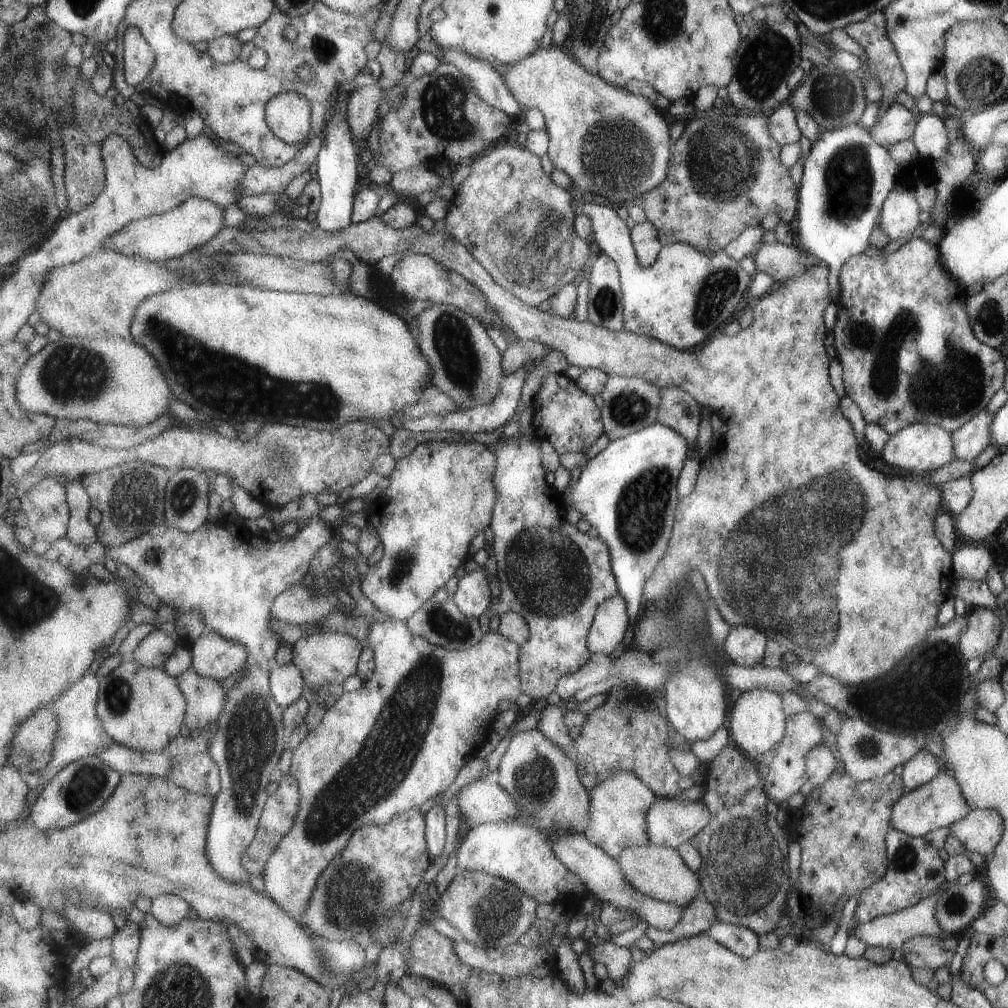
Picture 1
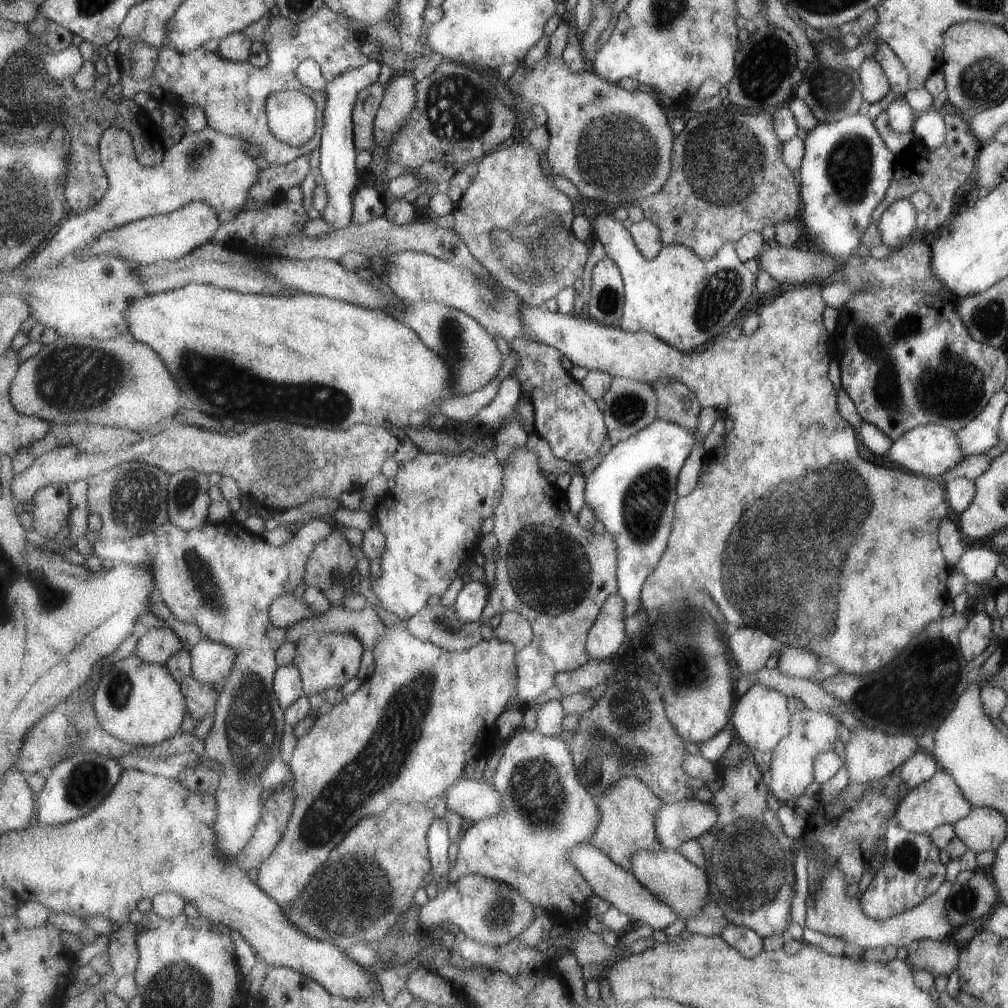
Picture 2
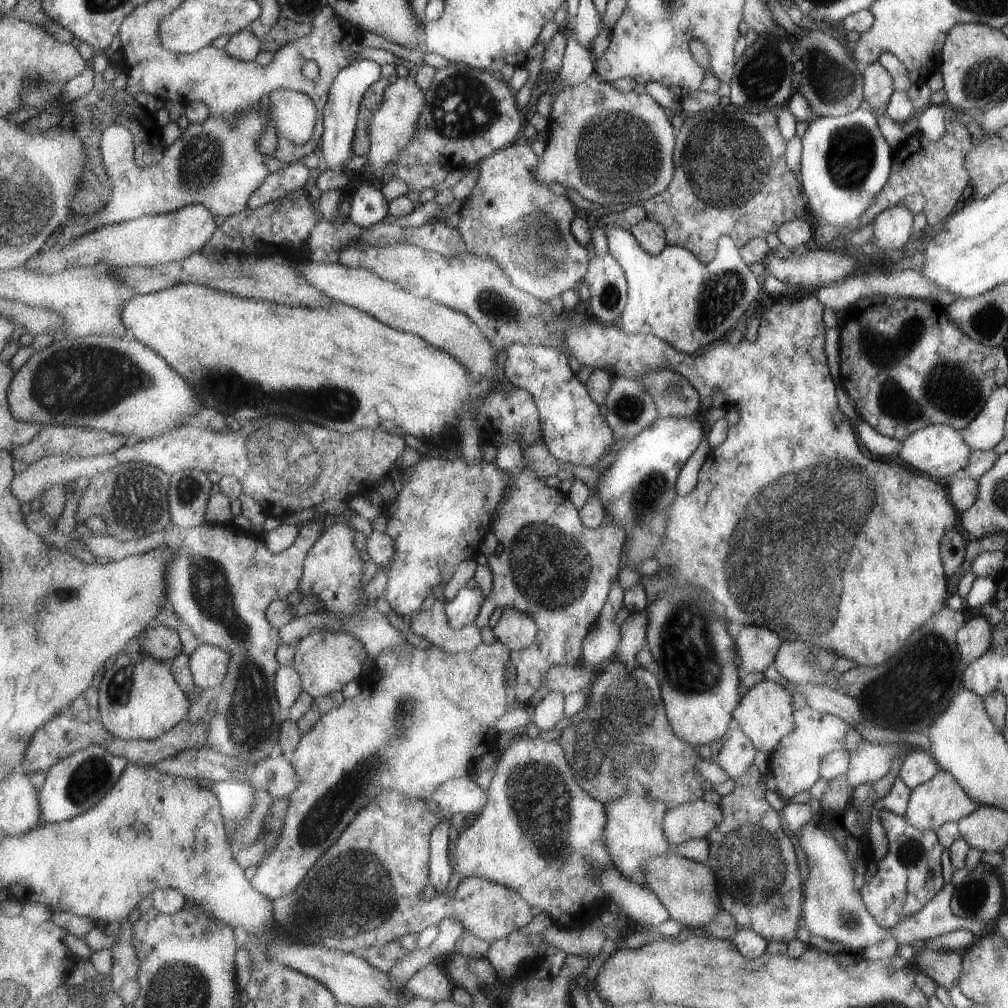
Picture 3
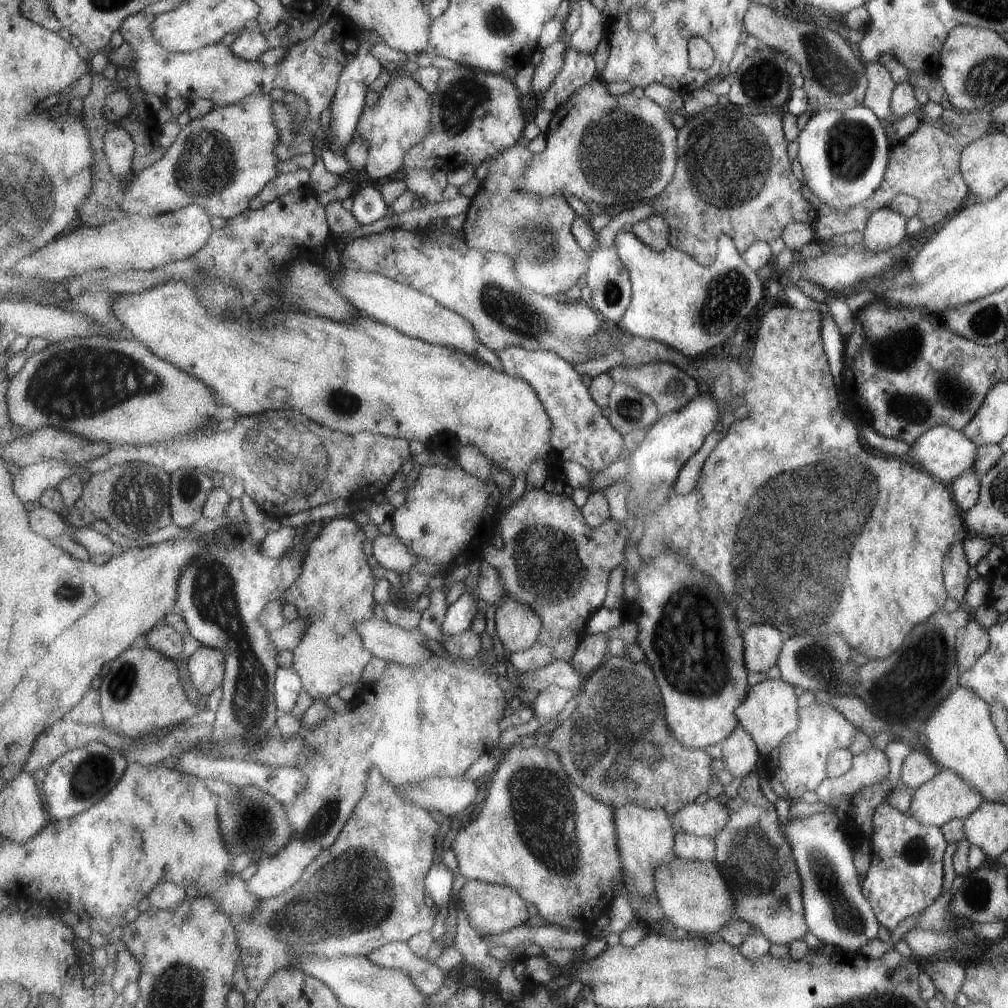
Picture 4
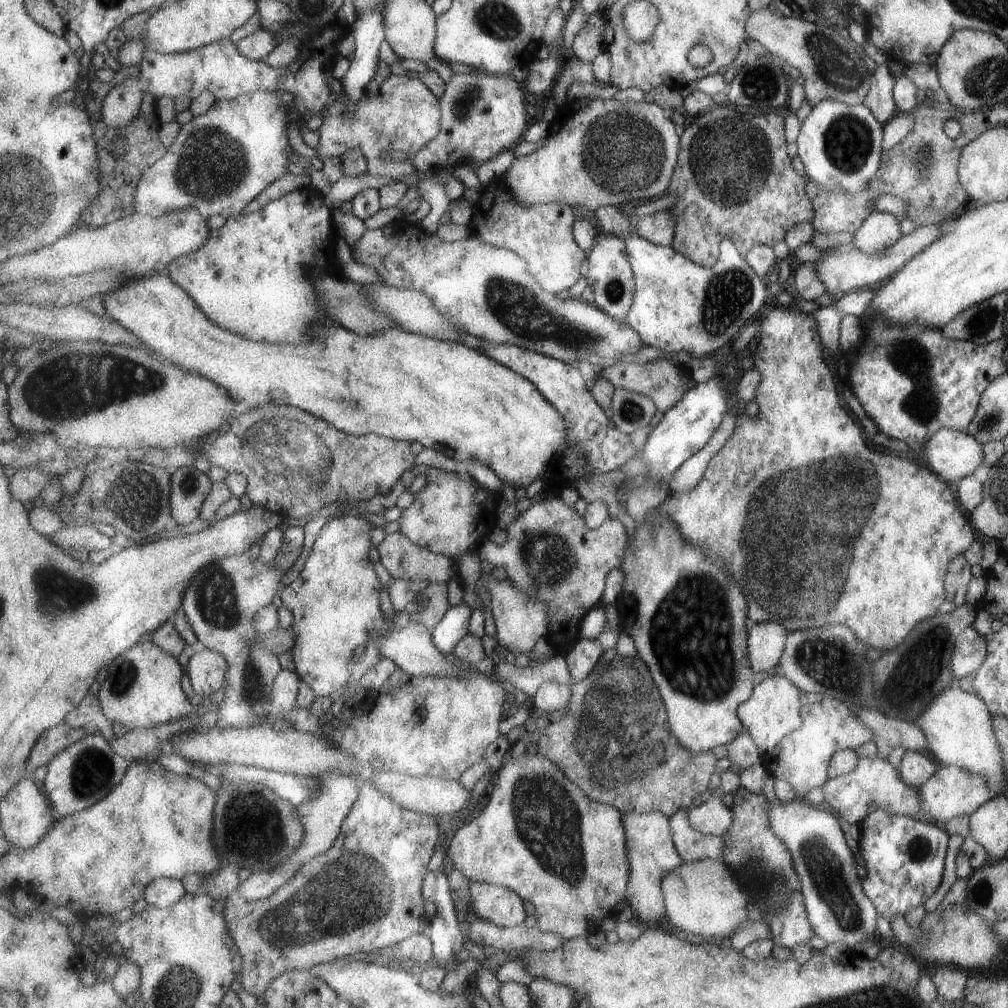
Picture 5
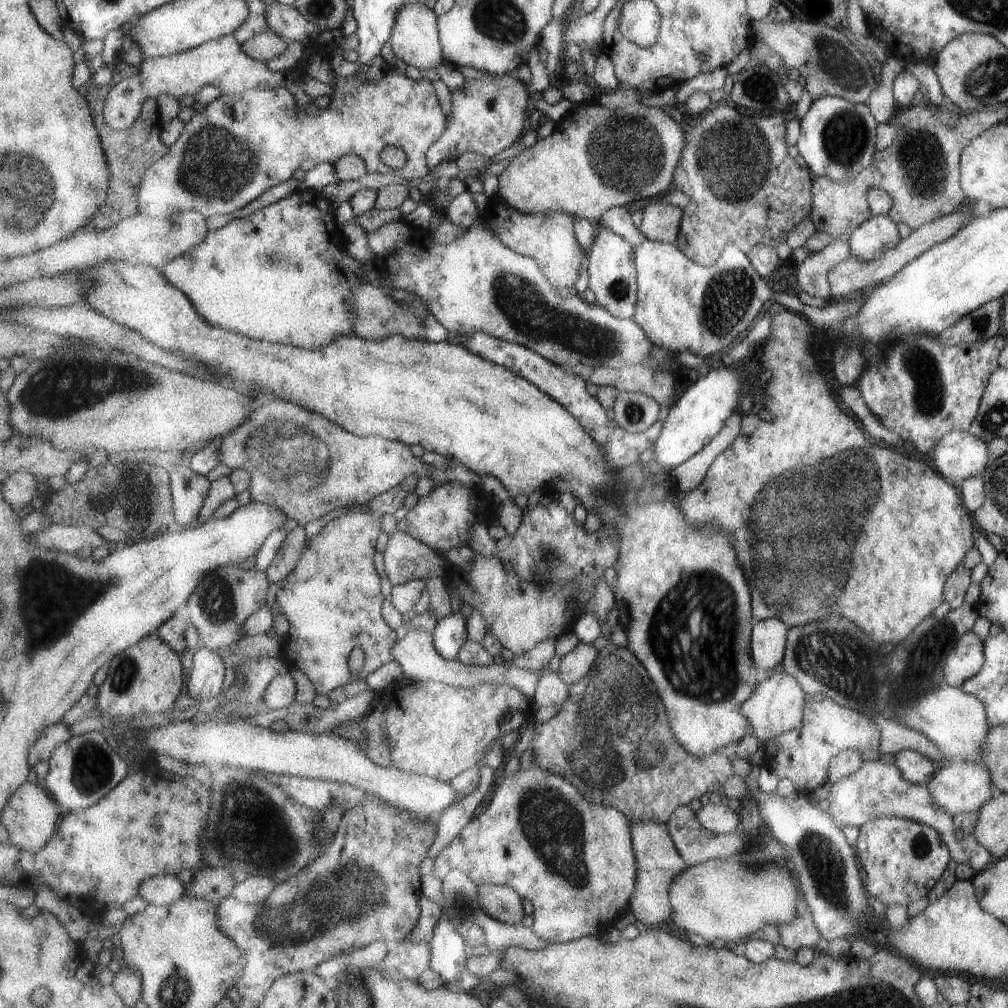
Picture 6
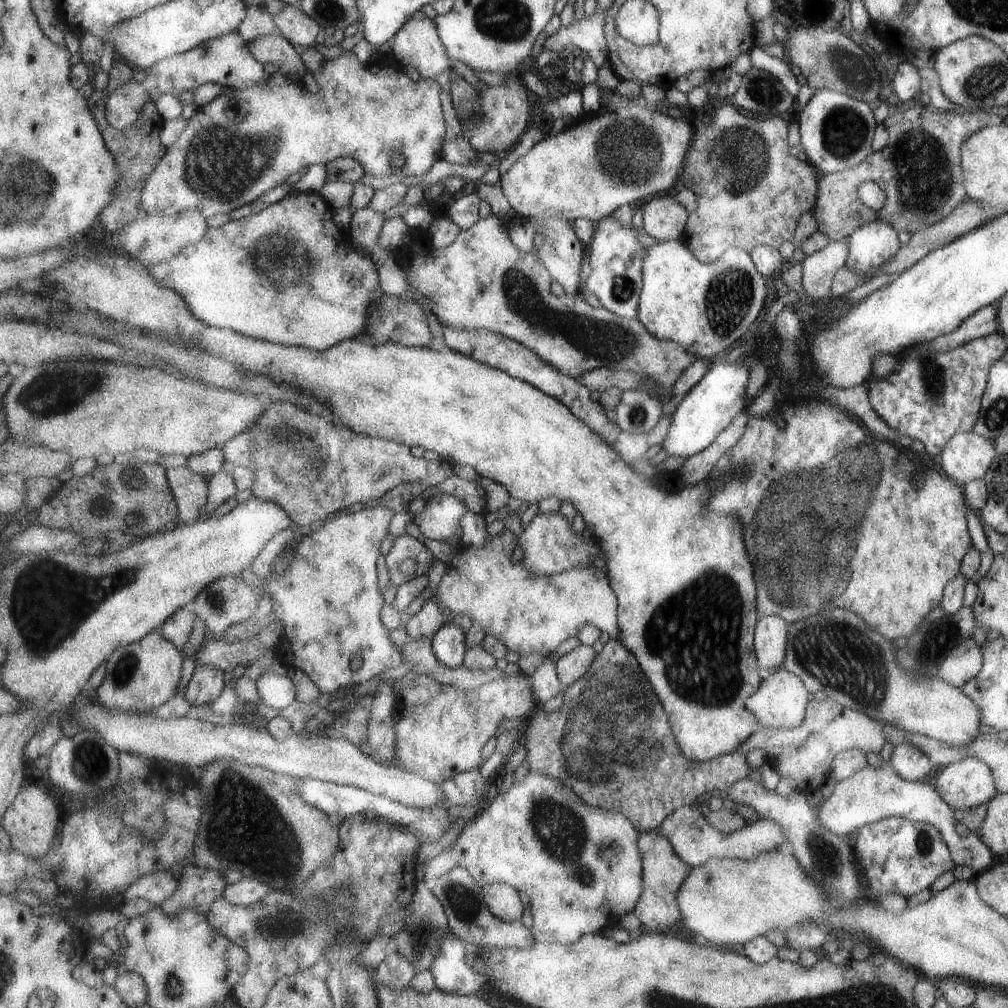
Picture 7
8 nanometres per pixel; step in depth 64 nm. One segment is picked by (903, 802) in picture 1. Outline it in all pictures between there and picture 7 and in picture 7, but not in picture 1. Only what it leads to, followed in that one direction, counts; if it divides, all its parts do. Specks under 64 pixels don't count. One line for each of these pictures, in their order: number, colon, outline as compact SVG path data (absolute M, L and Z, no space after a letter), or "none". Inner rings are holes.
2: M939 768L931 780L915 786L915 790L905 794L905 798L897 806L897 812L893 814L893 818L903 830L929 836L933 828L943 826L943 824L955 824L961 818L965 818L971 810L973 810L973 804L963 798L963 794L957 788L957 784L953 782L953 778L943 768Z
3: M939 770L929 782L919 784L915 790L911 790L903 820L913 828L935 832L939 826L943 826L947 822L959 822L961 818L969 816L977 808L979 808L979 804L967 796L967 792L955 782L955 778L949 772Z
4: M939 770L939 774L935 774L935 778L927 780L925 784L921 784L919 788L915 788L911 792L909 816L913 816L915 822L921 822L925 826L941 828L949 820L955 820L955 818L963 818L965 820L983 802L985 802L985 798L977 790L973 790L961 776L953 774L953 770Z
5: M939 766L939 770L919 788L921 794L921 808L929 818L929 824L945 824L957 816L971 816L979 806L993 798L987 780L983 776L973 776L959 766Z
6: M953 760L953 762L937 766L937 772L929 778L929 782L925 786L931 794L931 800L937 804L937 808L951 816L977 812L985 802L989 802L997 794L987 766L981 766L979 762L969 762L969 760L965 760L965 762Z
7: M963 758L939 768L933 788L953 812L983 806L997 796L989 766L977 758Z

